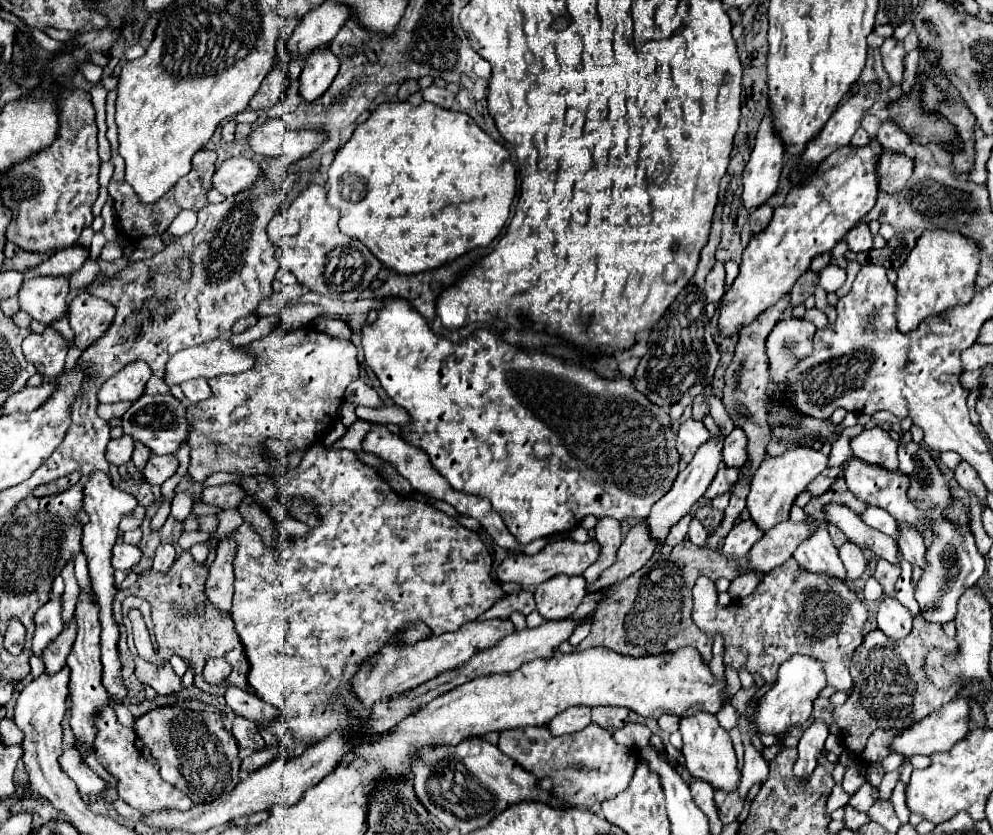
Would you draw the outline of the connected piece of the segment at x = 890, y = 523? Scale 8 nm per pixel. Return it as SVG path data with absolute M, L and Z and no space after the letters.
M869 507L861 519L873 527L873 529L879 529L881 533L893 537L893 539L899 539L899 521L895 521L887 511L883 509L877 509L877 507Z

